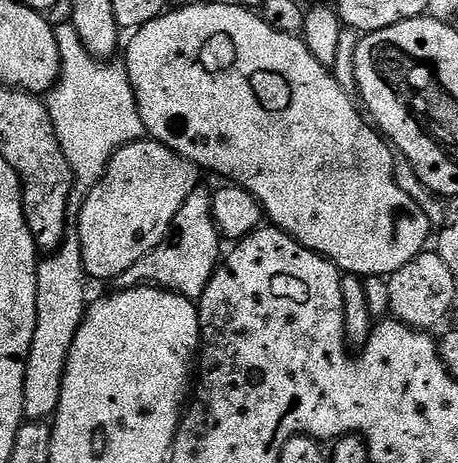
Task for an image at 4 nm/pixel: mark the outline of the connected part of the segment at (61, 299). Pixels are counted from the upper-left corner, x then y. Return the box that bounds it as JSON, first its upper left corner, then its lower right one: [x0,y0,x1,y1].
[24,233,88,421]

